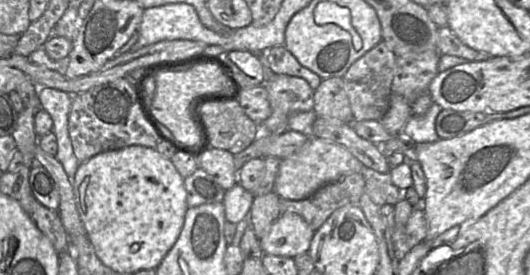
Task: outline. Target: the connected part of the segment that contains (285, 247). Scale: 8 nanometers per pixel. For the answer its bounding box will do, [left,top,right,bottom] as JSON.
[259,212,314,258]

